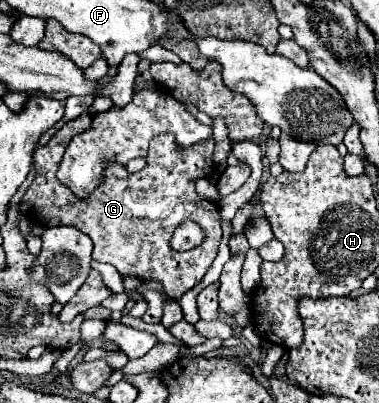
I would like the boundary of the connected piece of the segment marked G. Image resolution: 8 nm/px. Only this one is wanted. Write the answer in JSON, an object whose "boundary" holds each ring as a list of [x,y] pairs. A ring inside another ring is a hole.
{"boundary":[[[88,113],[64,125],[44,147],[34,153],[36,177],[22,199],[22,215],[44,227],[70,225],[86,233],[94,241],[92,257],[102,263],[114,265],[122,275],[152,279],[162,283],[166,295],[180,299],[186,291],[194,289],[206,271],[210,269],[218,243],[222,239],[220,229],[220,209],[212,201],[202,199],[196,193],[196,181],[206,179],[216,171],[212,153],[214,139],[200,141],[188,149],[180,149],[172,133],[156,135],[150,141],[148,165],[138,173],[128,173],[122,165],[108,165],[104,171],[102,185],[86,199],[80,201],[62,185],[56,177],[56,169],[62,161],[66,145],[76,133],[90,127],[92,117]],[[184,221],[194,221],[204,231],[204,241],[189,251],[170,249],[170,239],[174,229]]]}

